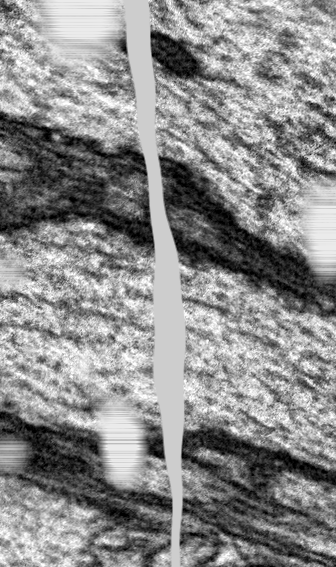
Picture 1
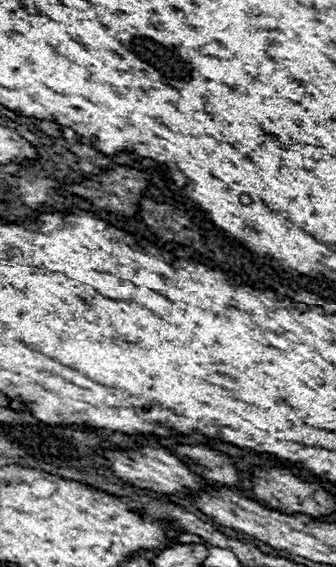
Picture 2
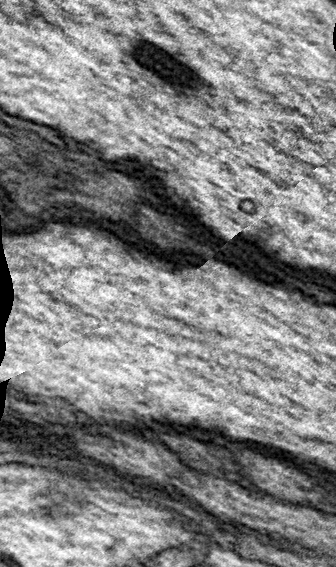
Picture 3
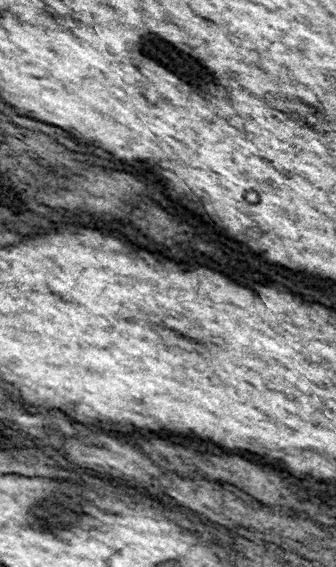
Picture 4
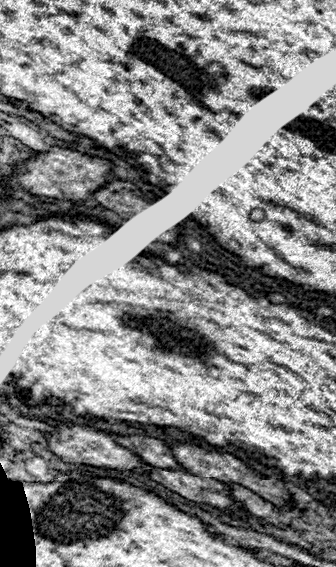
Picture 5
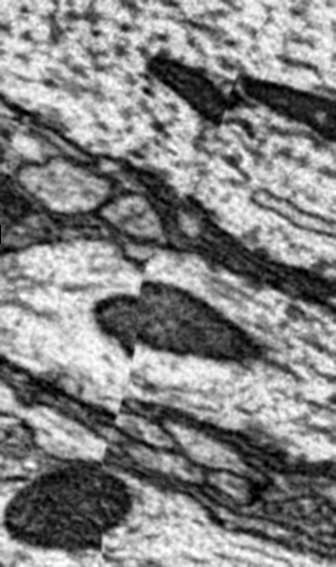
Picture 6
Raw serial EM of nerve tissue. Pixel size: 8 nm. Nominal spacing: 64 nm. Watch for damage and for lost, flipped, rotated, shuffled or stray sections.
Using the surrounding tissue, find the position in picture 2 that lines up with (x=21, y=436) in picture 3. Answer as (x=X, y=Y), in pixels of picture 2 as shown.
(x=19, y=437)

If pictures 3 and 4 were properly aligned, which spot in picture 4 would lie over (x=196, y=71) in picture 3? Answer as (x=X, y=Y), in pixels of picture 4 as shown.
(x=200, y=60)

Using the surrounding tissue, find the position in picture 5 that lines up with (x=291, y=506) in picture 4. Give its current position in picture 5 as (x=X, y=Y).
(x=302, y=507)

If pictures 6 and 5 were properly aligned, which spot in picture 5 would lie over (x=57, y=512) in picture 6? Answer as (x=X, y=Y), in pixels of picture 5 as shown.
(x=76, y=513)

